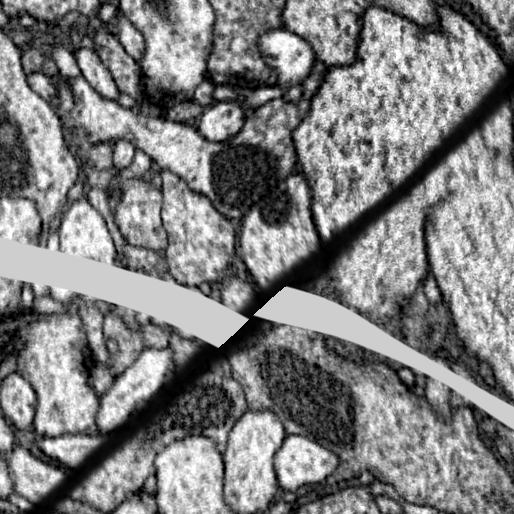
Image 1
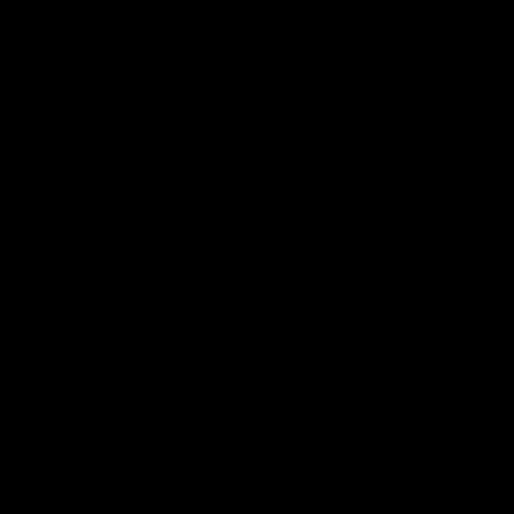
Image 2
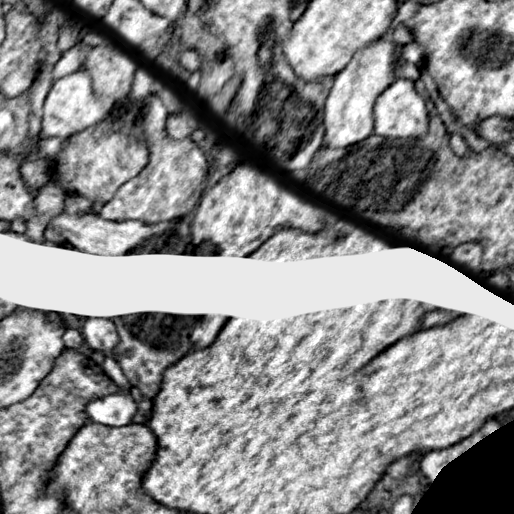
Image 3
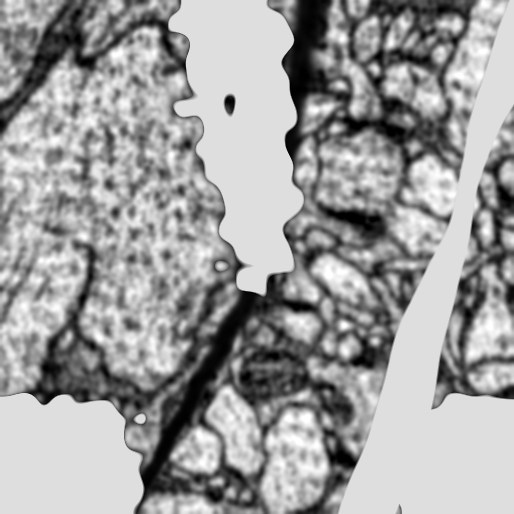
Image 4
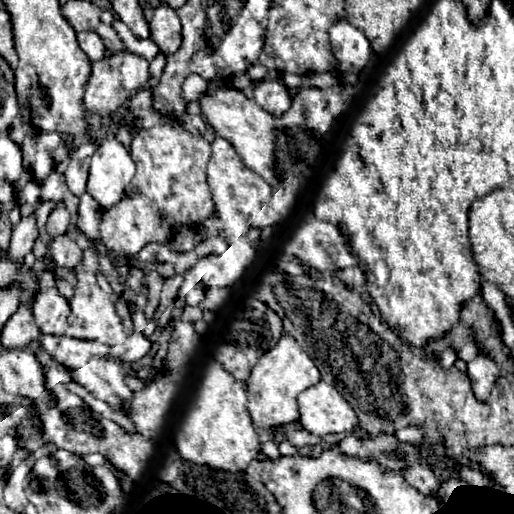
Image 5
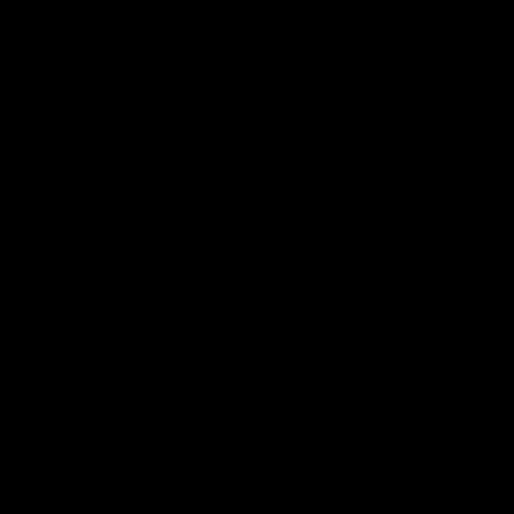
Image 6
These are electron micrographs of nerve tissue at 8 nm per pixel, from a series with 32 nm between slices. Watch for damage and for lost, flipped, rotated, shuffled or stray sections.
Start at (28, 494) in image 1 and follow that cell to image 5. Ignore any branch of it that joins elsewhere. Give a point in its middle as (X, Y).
(96, 372)

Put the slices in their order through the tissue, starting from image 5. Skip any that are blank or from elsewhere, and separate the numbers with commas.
5, 4, 3, 1

